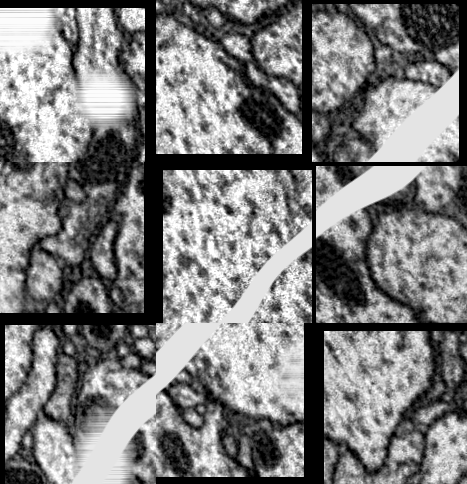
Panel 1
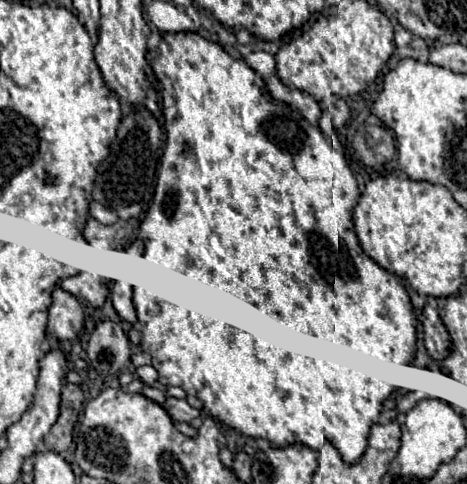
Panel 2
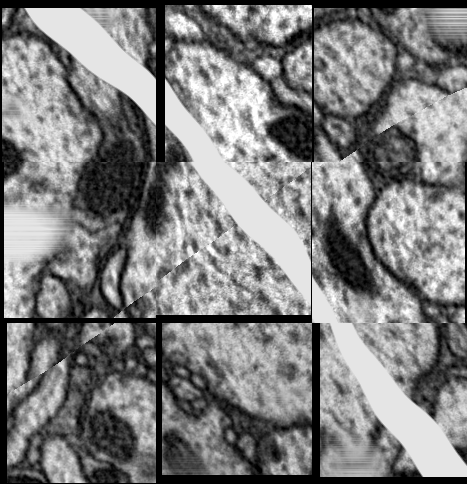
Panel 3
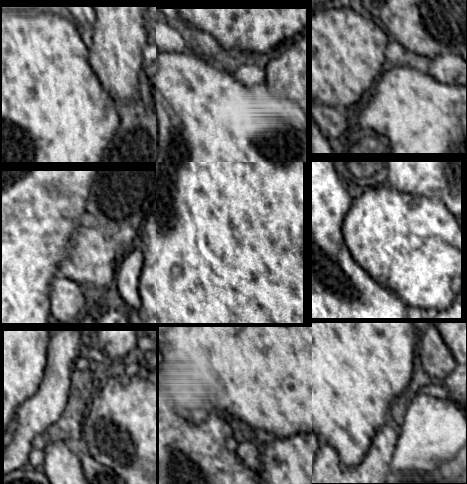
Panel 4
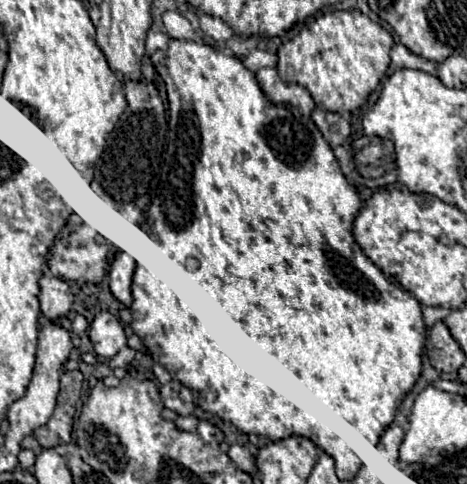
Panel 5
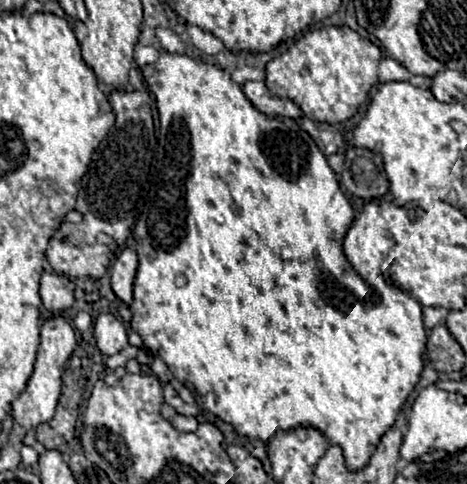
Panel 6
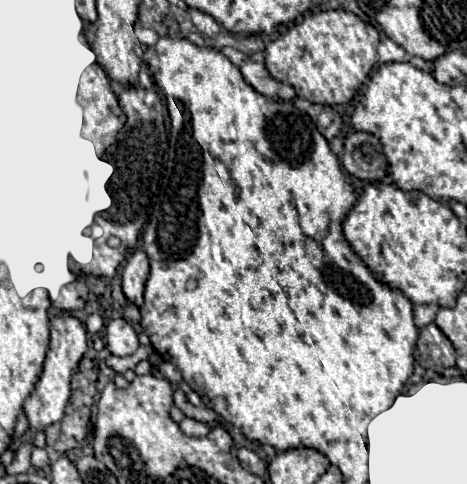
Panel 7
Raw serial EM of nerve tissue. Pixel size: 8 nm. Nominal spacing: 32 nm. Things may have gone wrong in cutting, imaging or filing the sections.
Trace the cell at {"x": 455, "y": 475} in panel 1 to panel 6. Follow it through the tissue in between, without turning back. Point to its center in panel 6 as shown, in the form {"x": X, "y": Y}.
{"x": 441, "y": 424}

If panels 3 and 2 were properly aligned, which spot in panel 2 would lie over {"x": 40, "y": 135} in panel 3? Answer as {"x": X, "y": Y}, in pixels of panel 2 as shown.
{"x": 60, "y": 111}

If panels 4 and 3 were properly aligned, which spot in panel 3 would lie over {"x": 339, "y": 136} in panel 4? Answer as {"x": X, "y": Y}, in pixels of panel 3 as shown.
{"x": 349, "y": 146}

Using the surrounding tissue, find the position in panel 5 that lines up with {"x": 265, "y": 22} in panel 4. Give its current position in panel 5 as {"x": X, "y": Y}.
{"x": 278, "y": 4}

